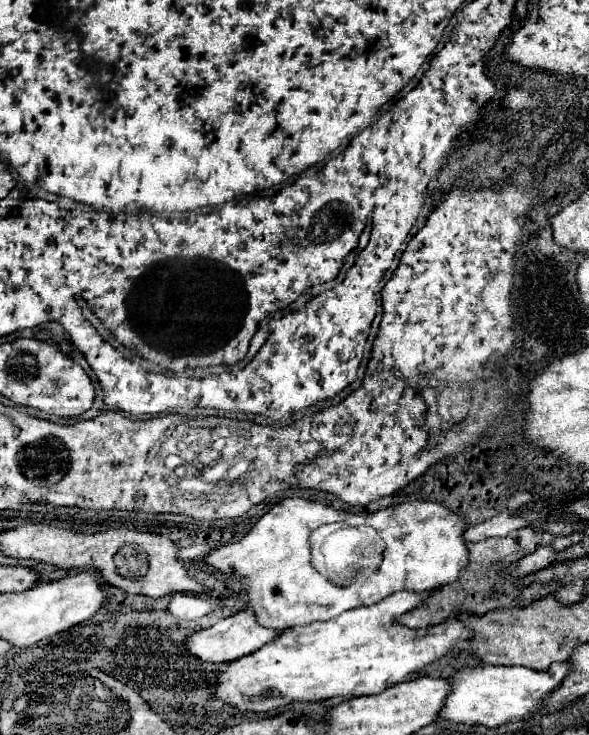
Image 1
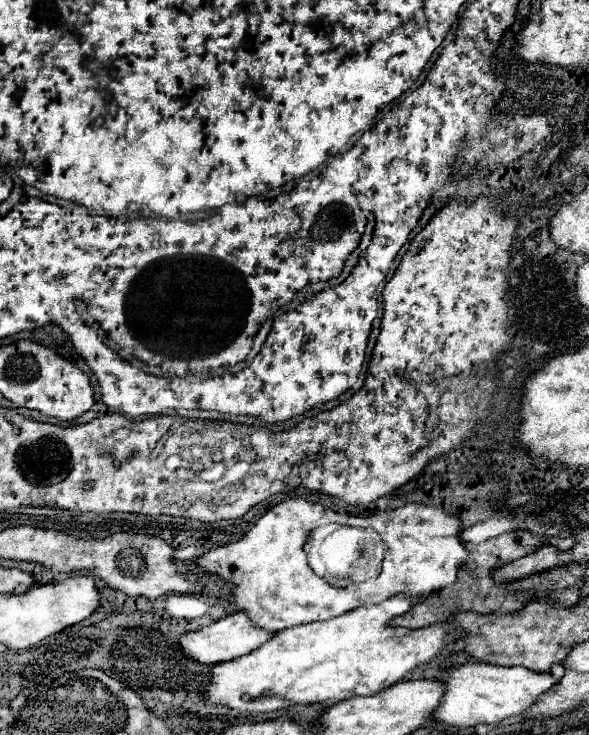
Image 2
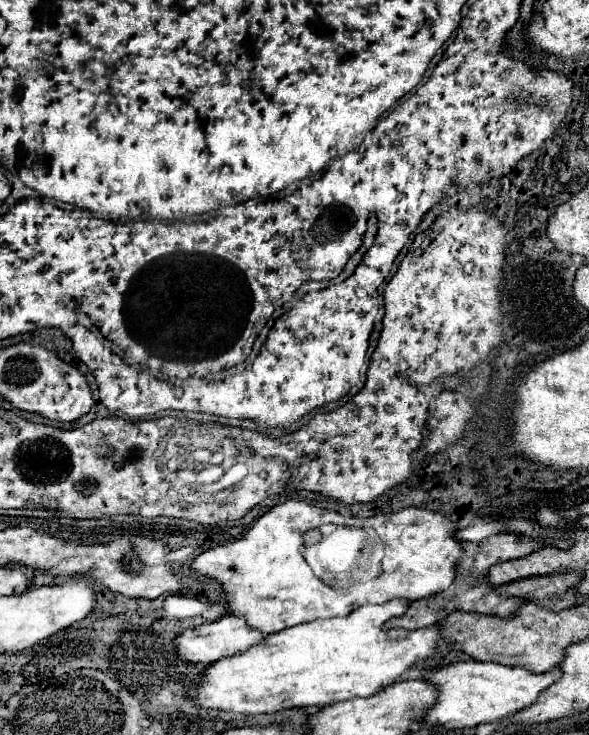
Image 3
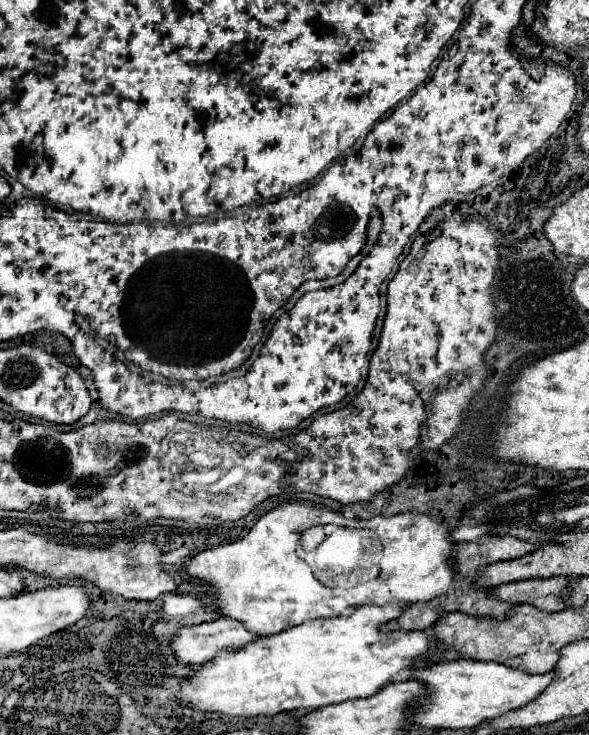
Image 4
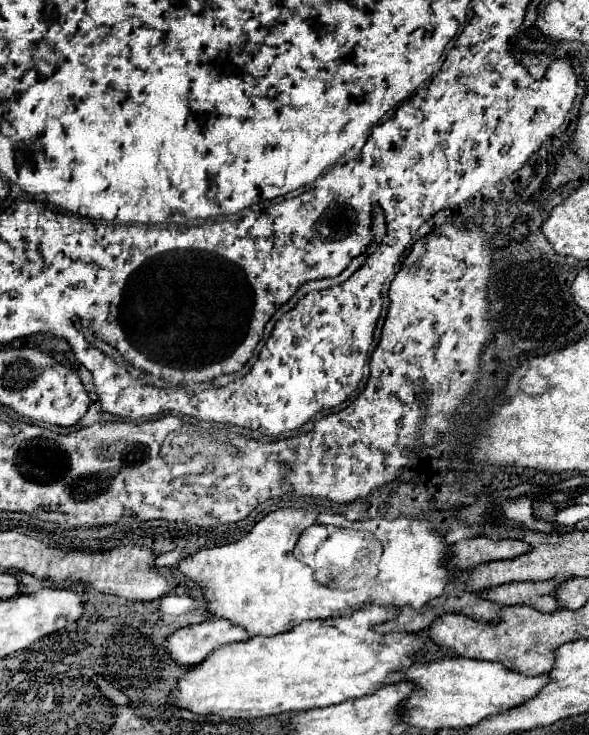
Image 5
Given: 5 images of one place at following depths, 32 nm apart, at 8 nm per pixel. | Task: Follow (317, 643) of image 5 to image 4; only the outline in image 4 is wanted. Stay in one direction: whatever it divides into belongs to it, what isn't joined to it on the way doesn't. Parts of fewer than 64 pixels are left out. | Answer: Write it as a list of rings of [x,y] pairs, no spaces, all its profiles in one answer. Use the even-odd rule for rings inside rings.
[[[400,604],[386,606],[362,606],[348,618],[310,620],[288,628],[274,636],[258,636],[252,644],[242,648],[224,648],[216,658],[202,664],[194,676],[180,682],[178,700],[198,712],[218,712],[226,716],[274,716],[290,710],[322,708],[340,704],[352,698],[364,698],[376,694],[380,688],[390,684],[392,676],[408,668],[408,662],[428,652],[434,636],[430,632],[378,632],[382,622],[398,618],[402,612]]]

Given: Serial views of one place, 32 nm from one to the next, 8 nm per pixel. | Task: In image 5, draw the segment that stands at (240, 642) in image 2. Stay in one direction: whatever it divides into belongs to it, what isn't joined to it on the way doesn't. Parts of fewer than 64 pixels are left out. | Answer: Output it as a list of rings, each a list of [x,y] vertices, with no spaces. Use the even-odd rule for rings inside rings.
[[[210,620],[176,630],[164,642],[168,656],[180,666],[200,664],[214,648],[248,640],[246,632],[228,620]]]

